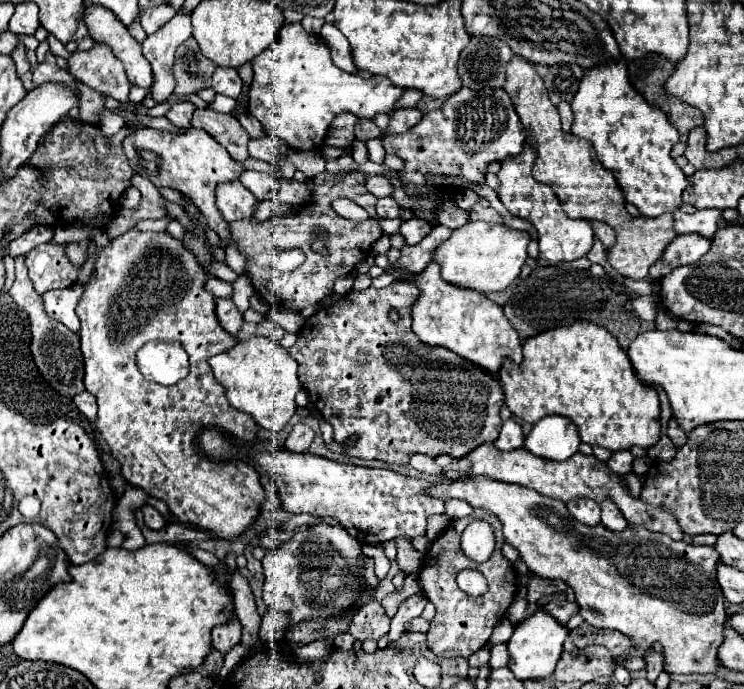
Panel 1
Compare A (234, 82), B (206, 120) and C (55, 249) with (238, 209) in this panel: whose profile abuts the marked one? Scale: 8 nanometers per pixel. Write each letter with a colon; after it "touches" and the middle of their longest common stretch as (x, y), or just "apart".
A: apart
B: apart
C: apart

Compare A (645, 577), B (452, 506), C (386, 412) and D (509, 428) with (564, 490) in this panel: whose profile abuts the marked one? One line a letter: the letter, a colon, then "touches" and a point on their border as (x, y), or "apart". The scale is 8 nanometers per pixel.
A: touches (518, 484)
B: apart
C: touches (475, 447)
D: touches (505, 450)

